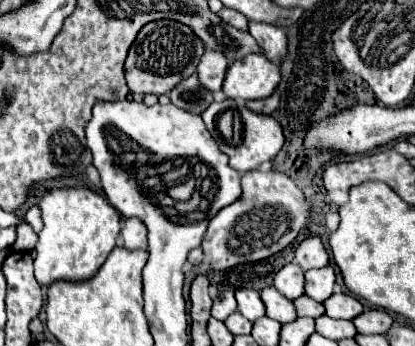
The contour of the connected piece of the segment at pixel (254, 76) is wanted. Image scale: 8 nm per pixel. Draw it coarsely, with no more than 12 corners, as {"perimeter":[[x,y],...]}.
{"perimeter":[[265,55],[229,65],[223,93],[265,99],[281,81]]}

